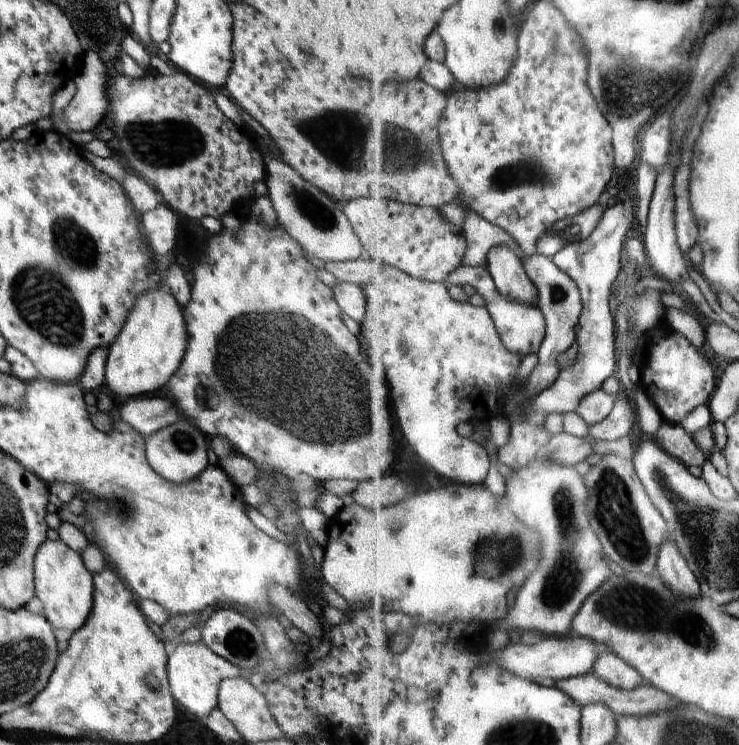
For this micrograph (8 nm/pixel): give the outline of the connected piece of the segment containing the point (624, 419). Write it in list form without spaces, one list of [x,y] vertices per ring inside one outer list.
[[[617,397],[614,412],[604,422],[590,427],[590,434],[598,440],[622,440],[634,430],[635,421],[639,422],[635,404],[630,404],[625,398]]]

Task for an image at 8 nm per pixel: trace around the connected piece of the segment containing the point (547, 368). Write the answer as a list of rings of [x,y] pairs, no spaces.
[[[538,253],[526,258],[526,260],[522,260],[522,262],[526,265],[530,278],[538,286],[538,305],[546,316],[548,332],[544,344],[539,350],[538,364],[532,370],[529,377],[530,381],[524,388],[525,390],[517,390],[513,395],[509,396],[510,398],[505,404],[507,415],[511,415],[519,405],[522,407],[528,398],[542,394],[544,390],[552,388],[558,382],[562,372],[558,366],[558,358],[566,350],[570,350],[570,346],[574,342],[579,342],[578,329],[585,309],[580,285],[570,274],[556,264],[553,257]]]

